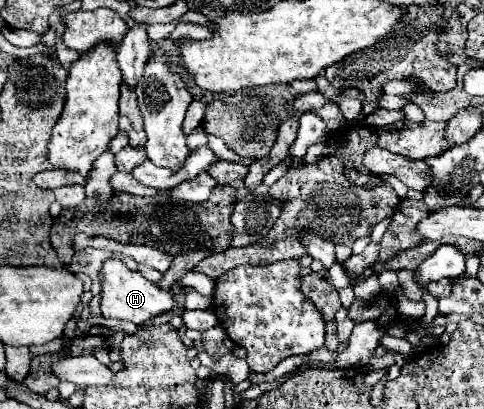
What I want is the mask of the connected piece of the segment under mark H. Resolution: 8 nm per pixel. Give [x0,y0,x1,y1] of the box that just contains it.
[101,259,173,325]

